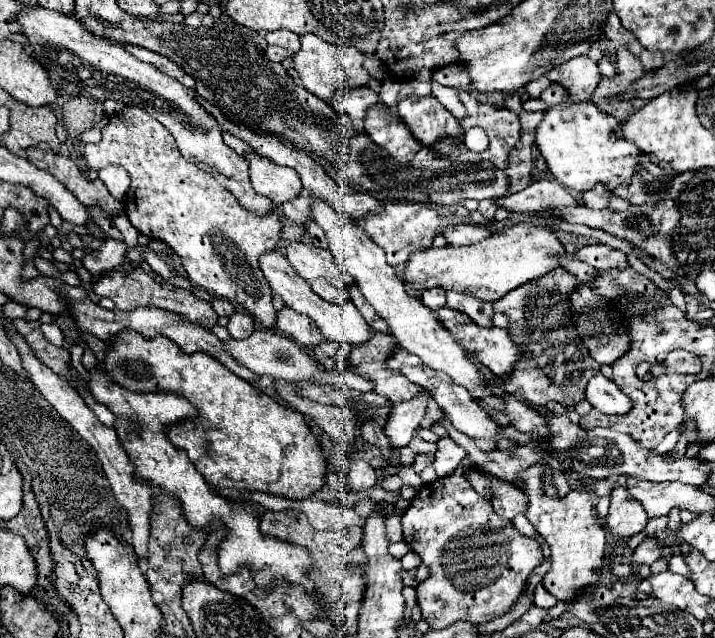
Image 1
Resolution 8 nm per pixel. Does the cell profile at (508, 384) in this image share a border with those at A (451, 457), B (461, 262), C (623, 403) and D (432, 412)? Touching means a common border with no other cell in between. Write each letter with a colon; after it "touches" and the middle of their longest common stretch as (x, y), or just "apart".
A: apart
B: touches (526, 282)
C: touches (587, 383)
D: apart

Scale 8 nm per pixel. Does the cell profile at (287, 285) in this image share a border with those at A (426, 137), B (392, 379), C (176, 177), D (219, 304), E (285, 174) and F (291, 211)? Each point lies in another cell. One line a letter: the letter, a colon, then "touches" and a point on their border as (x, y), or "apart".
A: apart
B: touches (365, 341)
C: touches (262, 272)
D: apart
E: apart
F: apart

